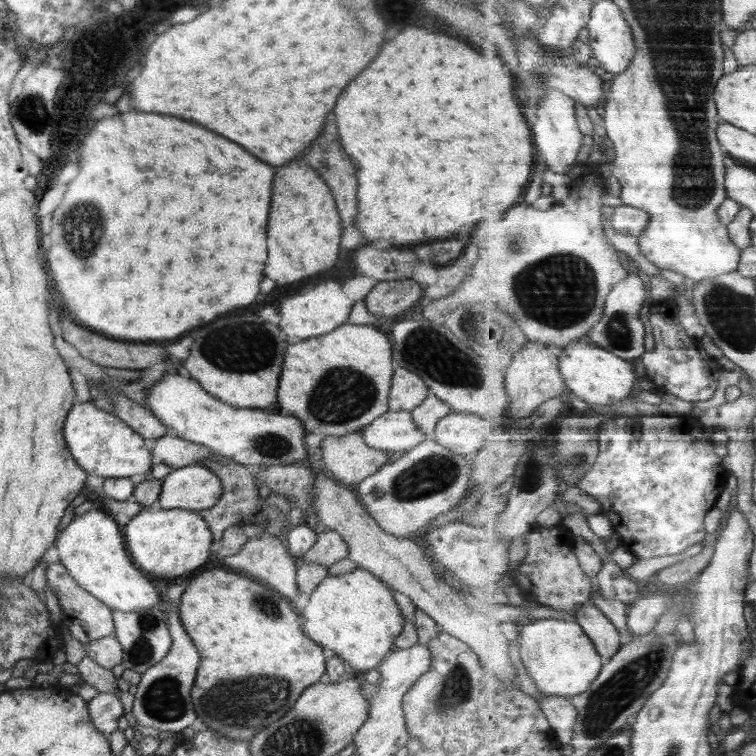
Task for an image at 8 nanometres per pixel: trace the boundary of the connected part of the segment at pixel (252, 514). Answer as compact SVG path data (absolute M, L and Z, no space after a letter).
M218 454L204 461L201 465L217 474L222 484L222 498L218 500L218 503L214 507L197 512L207 523L213 540L221 540L224 530L230 526L252 524L264 526L270 519L278 517L279 510L274 510L268 506L265 500L260 498L259 490L254 486L255 478L249 467Z

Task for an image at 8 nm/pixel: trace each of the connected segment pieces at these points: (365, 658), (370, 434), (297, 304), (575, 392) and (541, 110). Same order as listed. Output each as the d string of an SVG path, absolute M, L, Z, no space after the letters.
M361 568L344 575L329 574L310 594L302 616L306 618L301 625L304 635L330 648L356 672L380 667L404 630L404 616L392 596L392 588Z
M386 411L360 431L365 443L376 450L392 452L409 451L430 438L413 421L411 411Z
M326 280L318 286L314 286L312 290L304 290L292 296L286 296L280 304L280 330L288 336L294 338L312 338L320 337L324 334L332 332L341 324L347 322L349 314L352 310L352 305L355 302L350 300L342 291L342 285L334 280Z
M579 340L571 342L560 350L561 371L572 391L572 398L578 402L592 404L612 404L632 396L636 386L635 365L614 351L596 343L584 343Z
M548 90L548 95L538 104L535 112L534 134L536 134L539 153L545 159L548 168L558 174L568 174L579 162L584 144L584 134L578 126L576 116L578 101L562 90Z

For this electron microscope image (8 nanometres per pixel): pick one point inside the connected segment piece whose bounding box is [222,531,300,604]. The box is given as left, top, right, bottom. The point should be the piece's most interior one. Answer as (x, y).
(265, 559)

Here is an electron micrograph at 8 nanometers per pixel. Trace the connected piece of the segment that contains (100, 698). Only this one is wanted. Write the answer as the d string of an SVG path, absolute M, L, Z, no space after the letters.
M95 692L87 705L95 729L106 737L118 728L118 719L125 714L123 701L112 693Z

